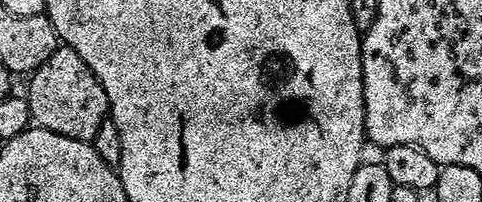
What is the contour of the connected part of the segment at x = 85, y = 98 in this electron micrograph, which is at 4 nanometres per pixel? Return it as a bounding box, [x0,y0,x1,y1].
[27,46,110,141]

